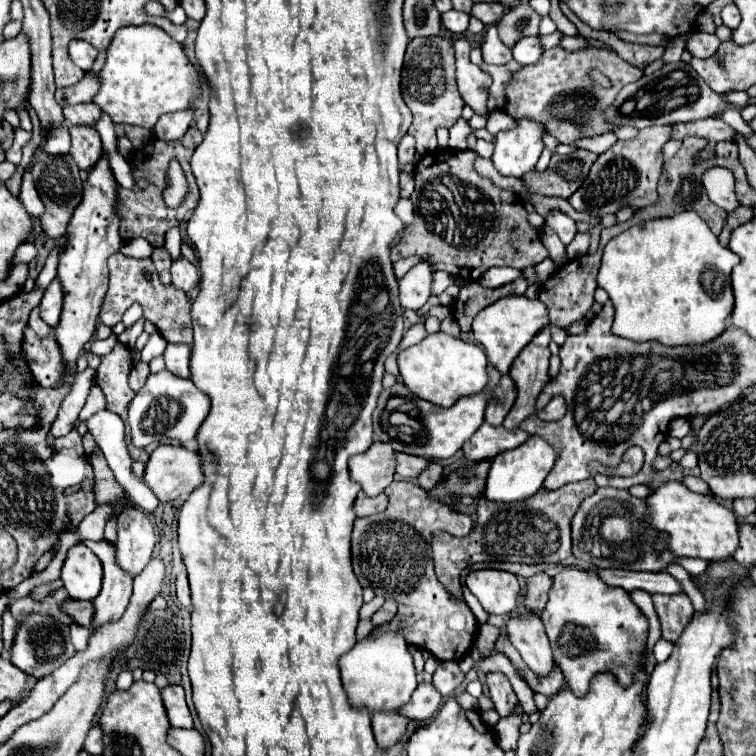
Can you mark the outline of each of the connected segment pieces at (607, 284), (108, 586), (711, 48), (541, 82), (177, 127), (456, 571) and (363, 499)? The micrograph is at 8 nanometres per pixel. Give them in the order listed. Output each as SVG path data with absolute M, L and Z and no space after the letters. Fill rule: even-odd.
M680 212L672 218L648 220L624 230L606 244L598 272L598 286L608 292L616 308L612 332L632 342L660 340L660 344L668 346L706 344L708 340L714 340L730 326L728 316L732 314L734 304L730 274L738 260L740 258L730 248L724 248L718 242L696 212Z
M84 540L82 542L100 558L100 562L104 566L102 590L92 600L94 618L92 618L90 630L94 632L102 624L116 622L118 618L122 618L122 614L128 606L128 600L132 596L132 578L116 566L112 544L108 544L106 540L102 540L102 542Z
M700 32L699 37L692 37L687 43L686 49L696 58L710 58L720 45L720 41L715 34L704 34Z
M556 46L552 50L546 50L536 64L522 66L522 70L514 74L514 80L506 90L504 110L512 118L530 116L534 120L540 120L546 126L546 130L562 144L574 144L578 138L596 136L610 130L604 120L606 106L612 104L622 86L640 80L640 76L642 70L622 60L616 52L594 48L566 52L560 46ZM594 68L610 78L612 88L598 88L596 84L590 84L588 72Z
M188 108L184 112L176 112L176 114L174 112L164 114L152 128L152 136L160 138L160 140L176 140L176 138L184 136L184 132L190 128L192 118L194 118L192 108Z
M592 478L584 480L584 482L574 482L574 484L566 484L558 490L546 490L540 488L540 492L536 492L534 496L530 496L528 500L520 500L520 502L490 502L484 492L478 498L478 526L468 534L468 536L452 536L448 532L434 532L432 534L432 552L434 552L434 568L436 568L436 576L438 580L456 596L462 598L460 592L460 574L464 568L468 568L474 562L490 562L490 560L498 560L498 562L520 562L520 564L558 564L562 560L566 560L568 556L572 556L570 552L570 522L572 516L576 514L578 506L582 504L582 500L590 494L594 494L598 490L598 486L594 484Z
M360 492L358 498L356 498L356 502L354 502L354 510L356 510L358 516L370 516L370 514L382 512L384 510L384 496L370 498L364 492Z

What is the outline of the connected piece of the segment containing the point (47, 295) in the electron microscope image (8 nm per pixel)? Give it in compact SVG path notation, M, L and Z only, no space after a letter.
M56 278L44 292L44 298L40 302L40 318L48 326L56 326L60 320L60 312L62 312L62 286Z

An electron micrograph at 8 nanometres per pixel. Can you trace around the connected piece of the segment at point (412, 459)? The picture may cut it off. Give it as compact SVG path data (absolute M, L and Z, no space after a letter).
M396 454L396 460L398 460L398 466L396 466L396 472L402 476L402 478L416 478L422 468L428 468L428 460L420 458L420 456L410 456L410 454Z

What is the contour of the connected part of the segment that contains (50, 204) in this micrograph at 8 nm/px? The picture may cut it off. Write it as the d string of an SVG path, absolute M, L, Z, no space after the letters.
M62 154L62 156L50 156L46 162L40 162L32 168L32 178L36 180L36 190L46 206L44 216L40 218L40 224L44 228L44 232L50 238L62 238L66 234L68 222L76 210L76 206L82 200L82 180L80 180L80 168L76 166L76 162L72 160L70 154Z

